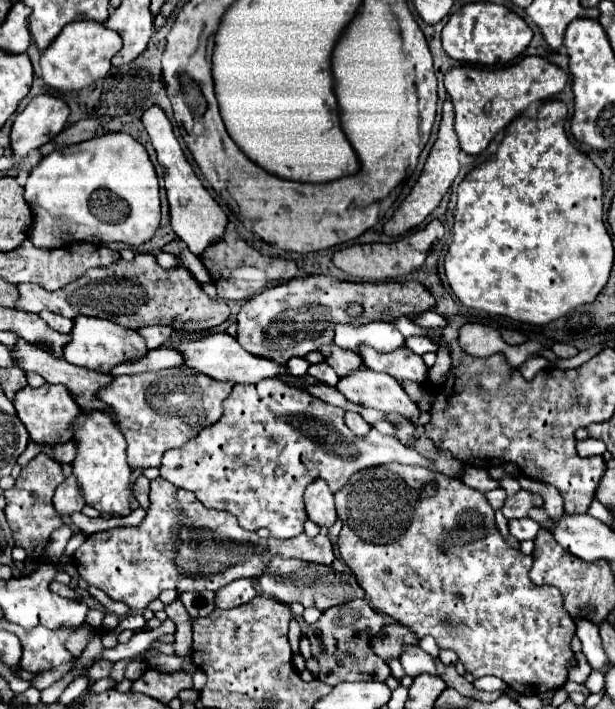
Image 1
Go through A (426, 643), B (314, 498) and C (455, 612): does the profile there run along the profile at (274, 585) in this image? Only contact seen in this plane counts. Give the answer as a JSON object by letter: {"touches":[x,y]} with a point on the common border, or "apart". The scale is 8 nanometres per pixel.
{"A":"apart","B":"apart","C":{"touches":[358,583]}}

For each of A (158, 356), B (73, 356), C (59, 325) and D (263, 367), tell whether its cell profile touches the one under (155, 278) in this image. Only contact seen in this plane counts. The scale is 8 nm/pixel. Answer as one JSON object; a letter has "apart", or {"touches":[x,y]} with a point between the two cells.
{"A":"apart","B":{"touches":[107,320]},"C":{"touches":[56,314]},"D":{"touches":[197,333]}}

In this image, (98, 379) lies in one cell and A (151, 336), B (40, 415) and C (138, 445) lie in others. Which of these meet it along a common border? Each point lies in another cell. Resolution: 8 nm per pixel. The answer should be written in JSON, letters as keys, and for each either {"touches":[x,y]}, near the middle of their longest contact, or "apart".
{"A":"apart","B":{"touches":[68,391]},"C":{"touches":[99,399]}}

